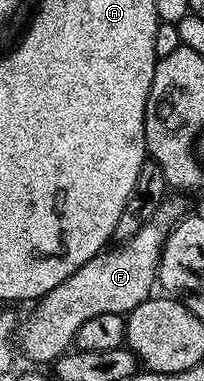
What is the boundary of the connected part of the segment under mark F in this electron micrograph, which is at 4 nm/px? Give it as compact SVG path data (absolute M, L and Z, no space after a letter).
M171 197L162 203L162 207L136 232L136 236L129 238L127 242L107 248L97 254L88 264L81 266L64 284L56 284L52 292L48 292L43 298L37 299L34 311L30 319L21 323L16 335L16 346L26 358L31 358L31 363L53 364L57 358L67 353L74 346L76 332L80 332L80 324L92 320L92 316L104 316L105 314L127 315L135 310L145 298L155 293L158 280L158 265L162 249L166 243L166 237L171 228L183 217L182 202L178 198Z

